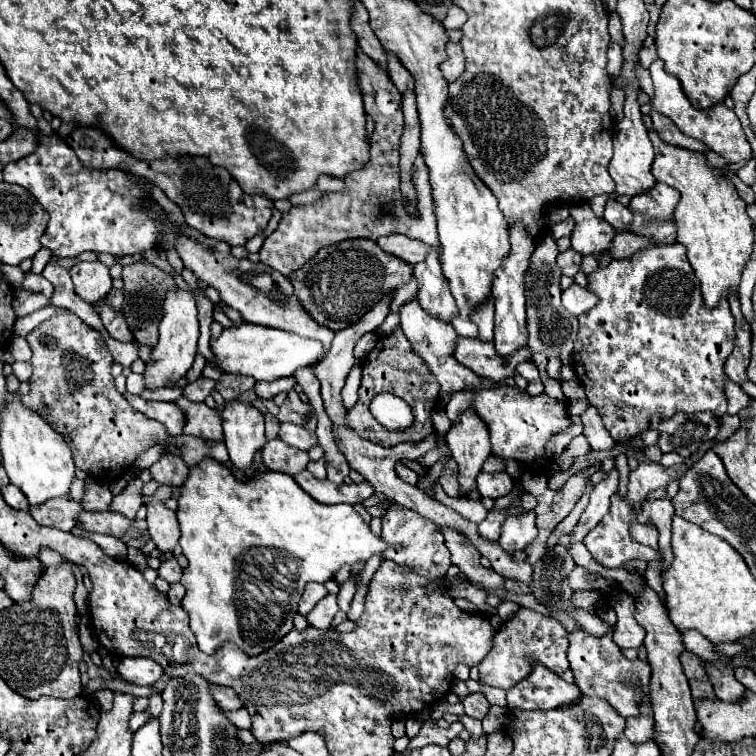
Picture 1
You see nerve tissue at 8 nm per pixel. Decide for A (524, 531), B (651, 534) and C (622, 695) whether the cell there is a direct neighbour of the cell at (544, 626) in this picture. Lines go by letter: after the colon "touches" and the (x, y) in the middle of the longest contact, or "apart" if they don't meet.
A: apart
B: apart
C: touches (567, 651)

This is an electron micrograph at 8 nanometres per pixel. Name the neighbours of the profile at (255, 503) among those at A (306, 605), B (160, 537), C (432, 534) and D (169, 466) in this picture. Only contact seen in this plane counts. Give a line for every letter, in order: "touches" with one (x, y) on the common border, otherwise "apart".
A: touches (303, 590)
B: touches (179, 529)
C: touches (387, 545)
D: touches (186, 477)

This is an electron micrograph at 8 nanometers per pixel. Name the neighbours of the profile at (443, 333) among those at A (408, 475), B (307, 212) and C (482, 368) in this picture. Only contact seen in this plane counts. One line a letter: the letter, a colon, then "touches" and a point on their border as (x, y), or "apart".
A: apart
B: touches (430, 313)
C: touches (460, 362)

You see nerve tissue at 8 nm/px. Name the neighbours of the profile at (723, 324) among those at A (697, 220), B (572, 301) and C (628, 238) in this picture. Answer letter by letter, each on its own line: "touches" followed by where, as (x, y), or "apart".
A: touches (698, 278)
B: touches (594, 305)
C: touches (632, 254)

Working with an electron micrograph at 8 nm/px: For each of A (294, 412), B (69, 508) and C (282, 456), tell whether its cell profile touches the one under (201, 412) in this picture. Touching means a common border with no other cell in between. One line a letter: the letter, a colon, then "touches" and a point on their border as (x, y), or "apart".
A: apart
B: apart
C: apart

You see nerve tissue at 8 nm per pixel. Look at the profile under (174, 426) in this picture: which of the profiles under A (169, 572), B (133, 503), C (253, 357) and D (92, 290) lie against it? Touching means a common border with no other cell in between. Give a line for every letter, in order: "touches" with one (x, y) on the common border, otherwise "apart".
A: apart
B: apart
C: apart
D: apart

